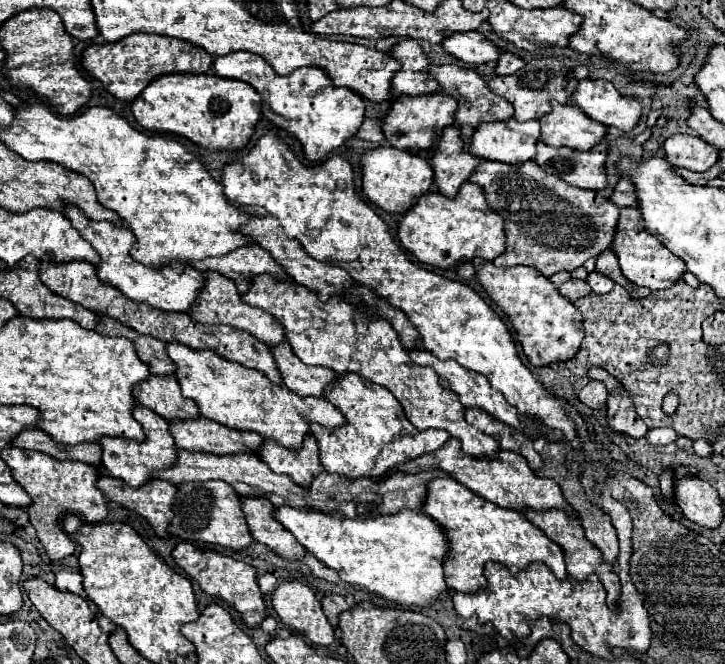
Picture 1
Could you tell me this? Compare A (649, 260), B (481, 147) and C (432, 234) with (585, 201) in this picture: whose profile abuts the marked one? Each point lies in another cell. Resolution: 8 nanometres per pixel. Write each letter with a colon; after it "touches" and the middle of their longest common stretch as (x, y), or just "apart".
A: touches (616, 228)
B: touches (507, 163)
C: touches (497, 214)

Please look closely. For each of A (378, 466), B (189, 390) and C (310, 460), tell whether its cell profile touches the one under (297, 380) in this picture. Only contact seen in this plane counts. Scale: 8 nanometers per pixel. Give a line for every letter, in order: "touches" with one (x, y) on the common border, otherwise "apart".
A: touches (328, 384)
B: touches (299, 395)
C: apart

